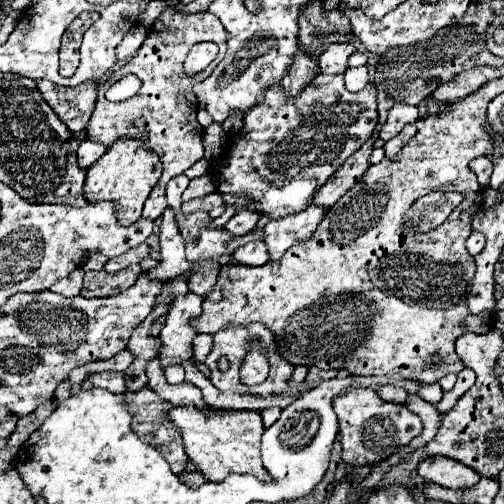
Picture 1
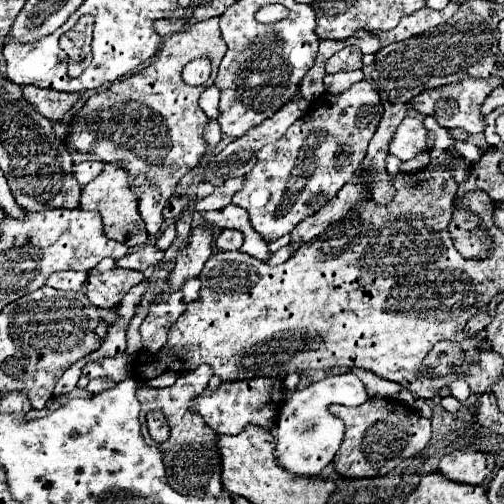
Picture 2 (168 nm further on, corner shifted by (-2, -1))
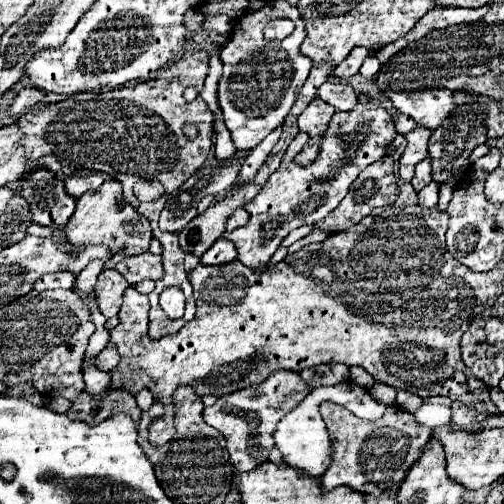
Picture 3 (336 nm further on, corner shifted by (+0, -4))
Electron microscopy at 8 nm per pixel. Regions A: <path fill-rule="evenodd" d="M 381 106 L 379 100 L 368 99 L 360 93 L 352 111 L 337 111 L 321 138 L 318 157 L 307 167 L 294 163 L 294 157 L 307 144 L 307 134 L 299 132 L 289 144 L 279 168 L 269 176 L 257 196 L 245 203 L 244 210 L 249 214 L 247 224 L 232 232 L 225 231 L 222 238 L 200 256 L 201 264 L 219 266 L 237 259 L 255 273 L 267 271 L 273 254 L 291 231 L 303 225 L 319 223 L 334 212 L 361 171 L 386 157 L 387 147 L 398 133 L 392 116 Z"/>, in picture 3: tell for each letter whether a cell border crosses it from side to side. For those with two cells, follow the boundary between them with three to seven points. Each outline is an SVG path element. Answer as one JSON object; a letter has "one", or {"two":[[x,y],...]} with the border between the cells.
{"A":{"two":[[222,238],[224,237],[234,246],[237,258]]}}

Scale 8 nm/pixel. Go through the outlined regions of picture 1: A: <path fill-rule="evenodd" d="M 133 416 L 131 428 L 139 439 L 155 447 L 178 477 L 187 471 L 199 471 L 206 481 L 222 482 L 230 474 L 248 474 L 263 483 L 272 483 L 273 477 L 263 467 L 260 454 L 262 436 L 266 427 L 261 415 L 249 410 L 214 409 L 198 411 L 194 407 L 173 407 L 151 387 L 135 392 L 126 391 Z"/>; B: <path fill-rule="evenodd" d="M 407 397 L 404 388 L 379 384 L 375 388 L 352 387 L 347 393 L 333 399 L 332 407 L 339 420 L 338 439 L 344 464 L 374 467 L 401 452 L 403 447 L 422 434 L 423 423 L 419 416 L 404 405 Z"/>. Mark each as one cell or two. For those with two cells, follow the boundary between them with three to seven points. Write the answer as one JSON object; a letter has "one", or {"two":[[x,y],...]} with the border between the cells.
{"A":{"two":[[174,407],[167,413],[167,416],[182,438],[184,452],[198,470]]},"B":{"two":[[374,388],[383,399],[403,404]]}}

